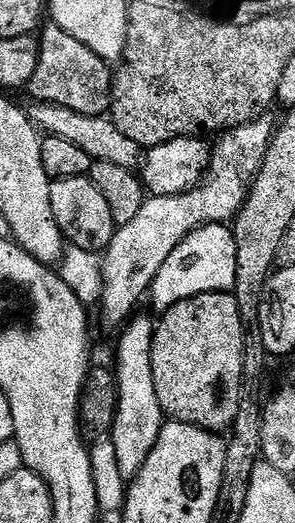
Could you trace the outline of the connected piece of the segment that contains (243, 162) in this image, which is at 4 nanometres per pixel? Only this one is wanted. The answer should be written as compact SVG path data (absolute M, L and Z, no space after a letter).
M269 116L247 123L243 127L228 130L220 135L220 140L214 145L209 171L202 177L201 183L190 192L175 196L148 197L142 210L139 210L138 217L134 221L120 225L112 242L103 254L103 267L101 269L101 316L109 324L124 325L126 321L134 315L137 303L141 300L141 295L148 293L153 286L153 279L159 274L159 270L170 257L175 246L182 241L187 234L195 232L203 225L207 224L227 224L230 223L242 209L245 199L248 197L248 189L243 186L245 176L254 177L260 169L263 160L274 138L275 125Z

